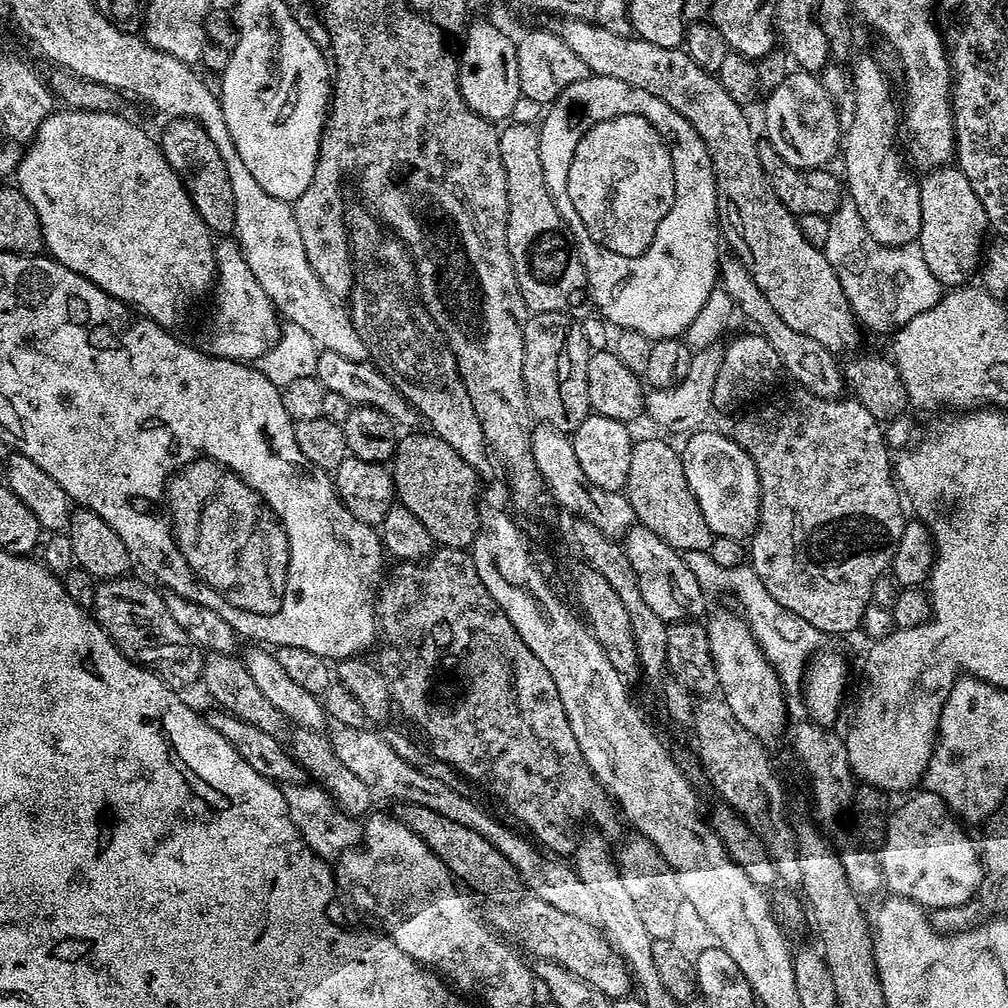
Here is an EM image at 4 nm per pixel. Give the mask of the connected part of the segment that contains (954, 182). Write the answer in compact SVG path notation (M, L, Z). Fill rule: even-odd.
M956 166L927 171L919 181L921 226L917 241L926 265L941 285L953 288L966 284L980 264L984 246L982 238L989 229L982 207L969 179Z

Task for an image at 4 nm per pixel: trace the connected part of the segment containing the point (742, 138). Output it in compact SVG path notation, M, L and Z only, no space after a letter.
M560 18L555 23L554 31L582 62L586 62L591 75L618 78L618 82L626 82L638 90L646 90L646 94L654 94L654 98L662 98L662 102L682 114L682 118L698 130L714 166L723 239L746 266L750 278L758 282L758 290L766 294L770 306L778 310L782 322L786 322L790 330L814 338L814 342L826 346L833 354L854 347L860 340L862 328L834 267L821 249L810 246L797 217L778 202L778 194L774 194L774 186L770 186L762 171L762 162L758 162L758 136L752 133L748 112L734 102L718 76L702 70L683 47L654 46L654 42L646 42L635 34L614 34L591 19Z

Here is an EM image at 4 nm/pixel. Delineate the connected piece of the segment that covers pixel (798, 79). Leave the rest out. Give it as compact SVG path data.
M799 70L789 71L788 77L778 86L778 90L767 93L768 105L764 108L764 128L766 139L772 143L774 150L782 154L786 162L795 168L822 168L831 165L831 160L837 159L842 148L842 122L836 113L837 101L823 89L822 82L813 73Z

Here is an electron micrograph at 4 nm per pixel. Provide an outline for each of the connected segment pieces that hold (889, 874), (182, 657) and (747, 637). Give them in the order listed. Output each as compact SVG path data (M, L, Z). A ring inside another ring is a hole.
M920 791L913 793L912 798L897 809L895 807L889 815L884 843L881 845L878 858L884 875L884 884L886 888L890 888L888 890L893 895L904 896L928 910L958 908L969 903L985 883L983 857L977 843L975 846L944 799L936 792Z
M125 574L114 580L99 581L91 607L96 623L135 664L163 674L167 683L177 689L199 681L204 665L201 649L188 637L186 630L174 622L170 610L166 610L164 596L156 593L151 588L153 585L147 579L144 580L135 580L132 574Z
M716 612L706 620L710 652L718 670L719 695L733 711L741 726L763 742L776 740L785 735L789 727L786 693L780 684L779 675L766 659L754 634L743 615L732 612Z

